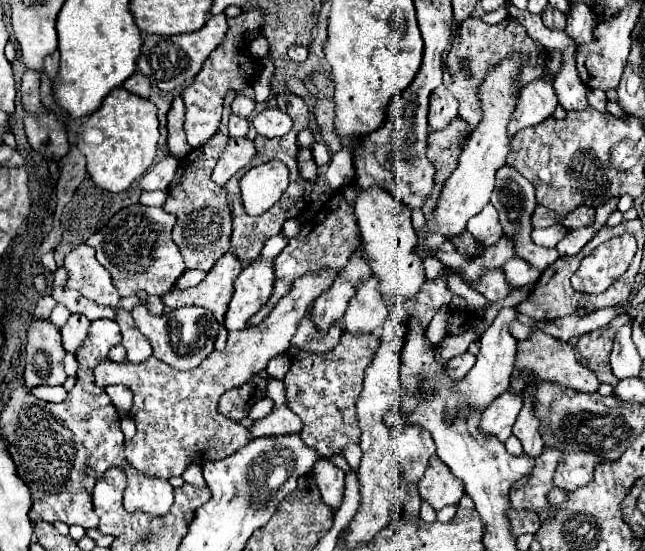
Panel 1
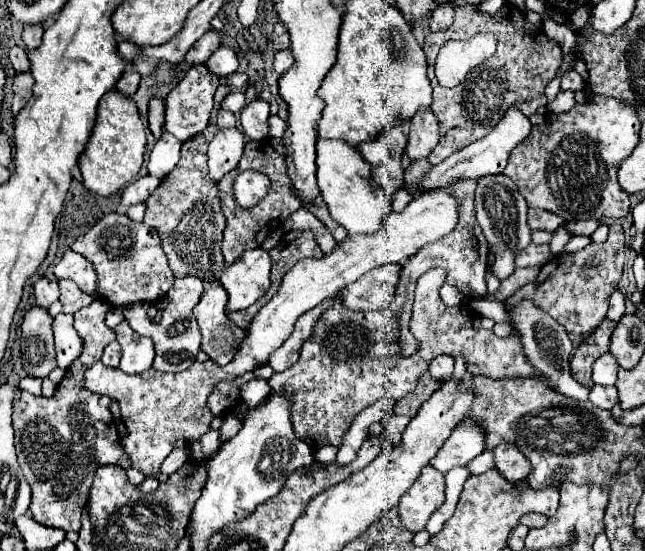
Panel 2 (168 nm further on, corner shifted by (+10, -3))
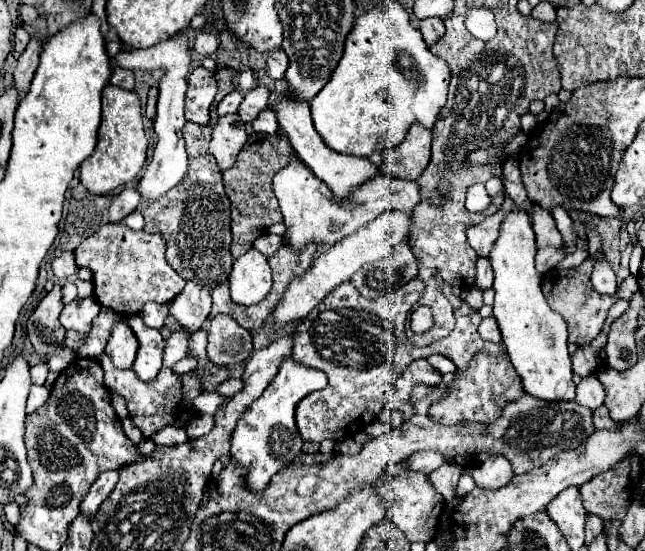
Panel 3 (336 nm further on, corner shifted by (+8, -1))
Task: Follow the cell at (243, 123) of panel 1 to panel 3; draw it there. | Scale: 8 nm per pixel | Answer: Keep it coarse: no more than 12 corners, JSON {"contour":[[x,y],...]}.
{"contour":[[234,89],[218,103],[218,115],[236,113],[244,95]]}

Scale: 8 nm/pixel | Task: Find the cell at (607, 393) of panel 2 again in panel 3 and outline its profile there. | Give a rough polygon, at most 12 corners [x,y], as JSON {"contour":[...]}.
{"contour":[[594,375],[576,385],[574,401],[596,409],[604,403],[604,387]]}

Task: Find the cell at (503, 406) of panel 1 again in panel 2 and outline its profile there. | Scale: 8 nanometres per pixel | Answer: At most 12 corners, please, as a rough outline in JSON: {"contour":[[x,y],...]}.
{"contour":[[474,419],[452,431],[430,465],[440,473],[468,465],[486,435]]}

